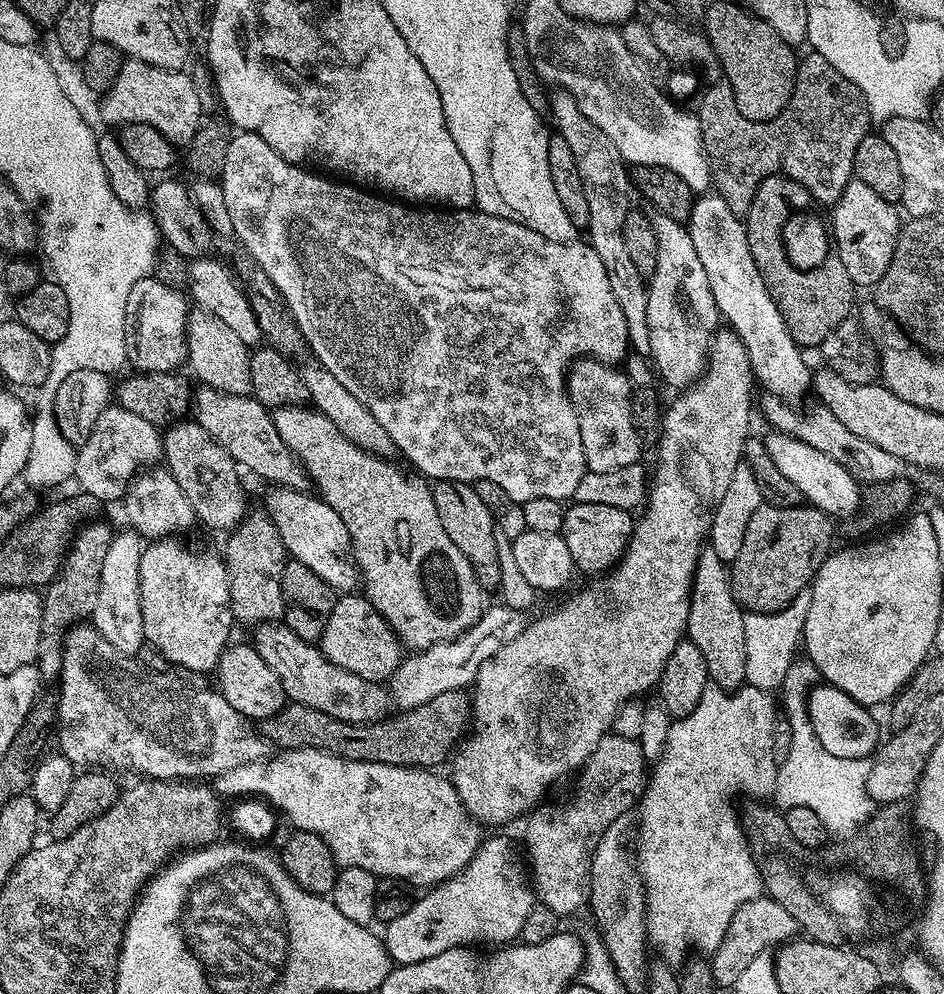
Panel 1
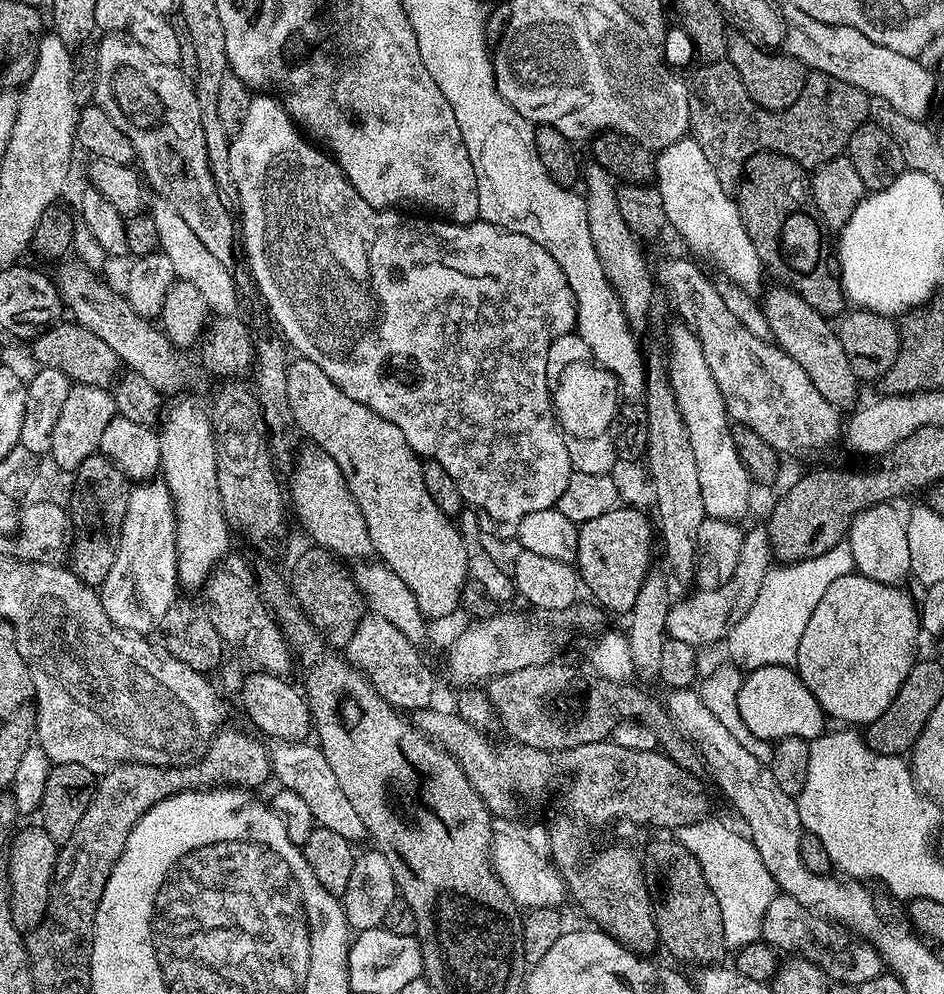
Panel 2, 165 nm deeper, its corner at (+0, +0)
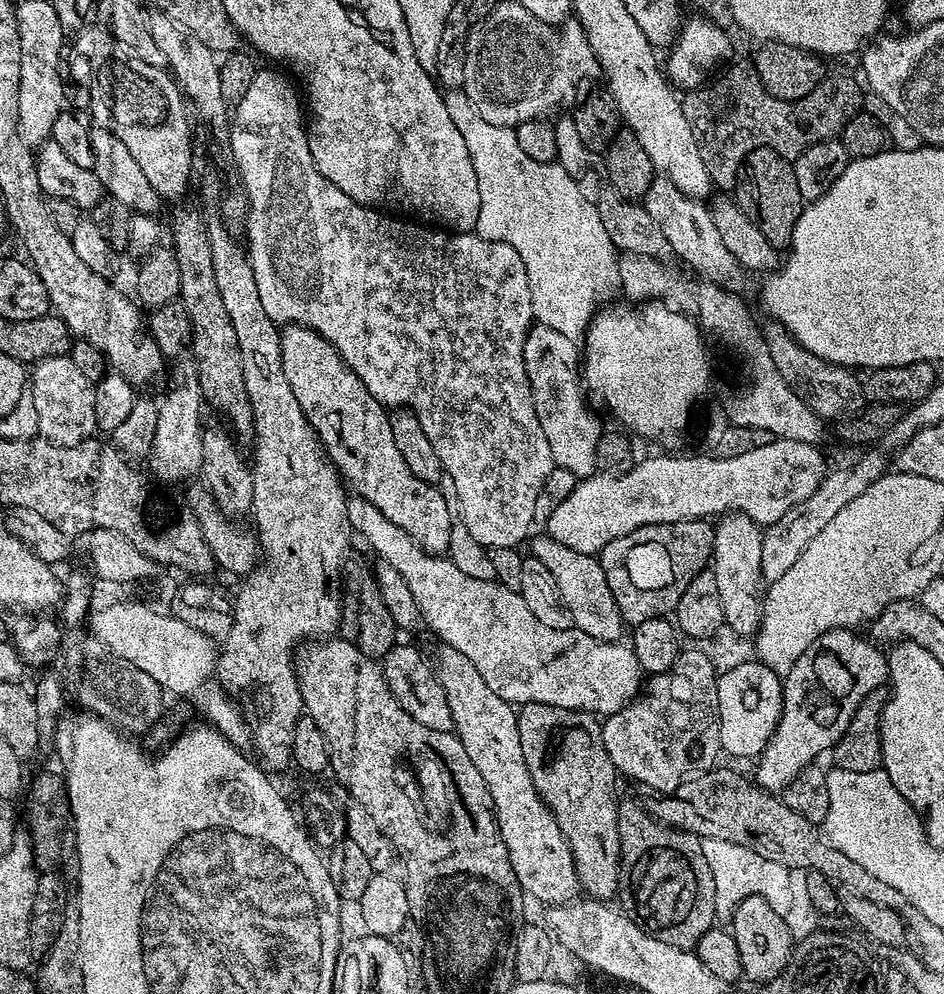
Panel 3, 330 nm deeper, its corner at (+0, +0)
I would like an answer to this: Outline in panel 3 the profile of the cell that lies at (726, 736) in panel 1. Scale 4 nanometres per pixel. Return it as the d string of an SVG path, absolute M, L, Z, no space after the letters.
M718 838L702 839L702 854L706 854L706 862L710 866L710 874L714 874L714 894L716 895L716 915L721 921L731 921L732 913L739 904L751 896L761 896L766 902L770 902L770 910L782 917L789 915L798 892L792 889L793 873L786 866L758 854L753 848L738 846L734 842L722 842Z

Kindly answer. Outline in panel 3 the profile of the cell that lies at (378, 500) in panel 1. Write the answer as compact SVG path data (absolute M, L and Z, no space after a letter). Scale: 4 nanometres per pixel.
M289 324L280 333L280 345L282 346L282 370L286 370L286 382L290 382L290 390L294 390L294 398L298 398L298 406L302 406L302 410L306 414L308 421L312 423L312 428L320 438L320 443L328 457L332 461L336 471L350 485L351 491L357 497L365 499L366 502L372 503L396 526L400 526L402 530L414 539L424 548L425 552L433 554L447 553L450 546L450 534L452 533L452 517L453 512L446 506L446 498L442 498L439 487L422 482L422 478L414 478L414 473L410 471L410 466L406 466L406 462L402 458L402 453L398 451L398 446L394 443L394 434L390 430L389 409L385 405L378 402L378 398L374 398L374 394L370 394L370 390L366 390L366 386L362 382L362 378L358 378L358 374L354 374L344 365L338 350L330 342L326 342L326 338L322 338L314 330L310 330L301 324Z

